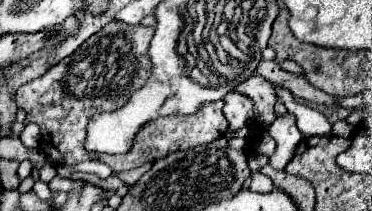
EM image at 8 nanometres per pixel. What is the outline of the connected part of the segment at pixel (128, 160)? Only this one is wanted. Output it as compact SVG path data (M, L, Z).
M219 100L219 102L205 104L205 108L201 108L201 112L197 112L193 116L167 116L161 120L153 120L153 124L145 124L145 128L141 128L129 154L125 154L125 156L99 156L99 158L107 166L111 166L111 170L115 174L119 174L125 170L133 170L145 162L155 162L159 158L165 158L167 154L171 154L175 150L193 148L197 144L213 142L215 138L223 136L225 132L227 132L227 124L225 124L225 116L223 116L223 100Z

